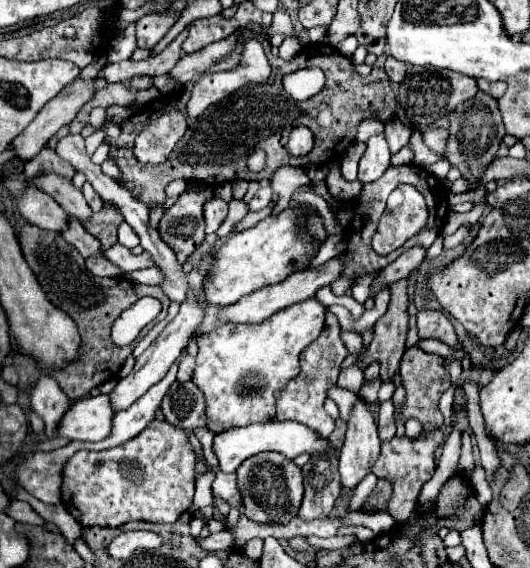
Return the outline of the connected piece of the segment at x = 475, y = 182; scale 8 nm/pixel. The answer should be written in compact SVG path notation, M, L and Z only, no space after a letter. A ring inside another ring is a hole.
M478 90L478 94L474 96L474 100L470 102L464 102L456 108L454 114L448 116L450 118L450 126L448 126L448 144L446 144L446 150L444 150L444 158L456 166L460 170L460 174L464 178L468 178L468 182L472 182L472 186L468 188L470 192L480 188L480 174L484 172L484 166L488 166L488 162L492 162L498 154L498 146L504 138L504 124L502 124L502 118L500 118L500 110L498 110L498 104L496 100Z

